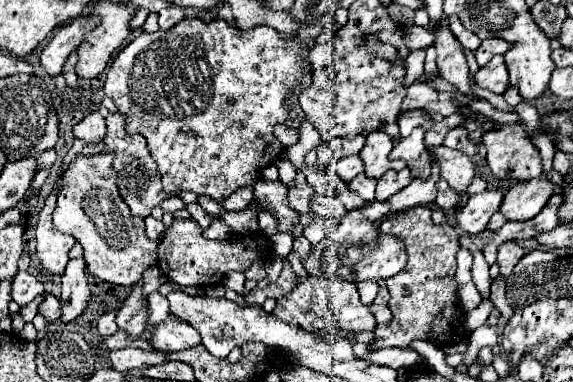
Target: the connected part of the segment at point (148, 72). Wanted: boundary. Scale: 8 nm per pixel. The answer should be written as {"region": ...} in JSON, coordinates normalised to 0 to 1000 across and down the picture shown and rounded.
{"region":[[[321,50],[293,81],[248,86],[223,123],[216,123],[206,139],[206,149],[199,154],[195,175],[188,181],[182,243],[185,243],[185,254],[192,254],[199,264],[206,291],[220,306],[220,348],[244,348],[248,359],[255,359],[262,406],[272,416],[276,448],[283,453],[283,479],[286,479],[290,505],[300,505],[304,495],[318,495],[318,500],[335,500],[335,505],[356,505],[356,510],[370,516],[373,526],[387,531],[412,495],[422,495],[429,484],[443,484],[454,469],[454,448],[464,432],[471,432],[475,421],[482,421],[482,411],[492,401],[492,374],[475,353],[475,338],[482,322],[499,317],[499,306],[503,306],[503,285],[496,280],[499,243],[517,228],[527,186],[534,181],[531,160],[524,160],[524,139],[527,139],[527,128],[524,128],[520,107],[496,102],[489,86],[482,86],[482,76],[475,76],[468,65],[464,71],[450,65],[447,76],[419,81],[387,50],[377,50],[370,60],[356,60],[349,50]]]}

